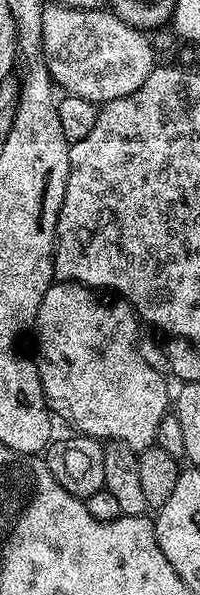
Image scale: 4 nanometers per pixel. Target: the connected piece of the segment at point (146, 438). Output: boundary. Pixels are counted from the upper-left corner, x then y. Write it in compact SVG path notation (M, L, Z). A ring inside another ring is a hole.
M56 281L45 292L45 300L41 300L41 308L37 308L33 335L35 334L36 352L34 351L34 353L37 355L39 364L41 388L45 392L47 404L52 415L59 417L60 414L69 425L76 426L76 428L79 429L76 431L78 431L80 435L106 440L107 442L120 442L121 444L125 444L131 450L138 452L147 450L150 446L155 445L157 428L161 424L161 420L169 412L169 394L167 398L168 379L164 377L164 375L157 373L153 368L149 368L149 364L145 364L145 360L141 360L137 345L137 329L135 330L135 322L137 323L137 315L135 311L132 310L131 305L124 302L122 298L112 296L107 292L100 292L90 286L82 286L80 282Z

